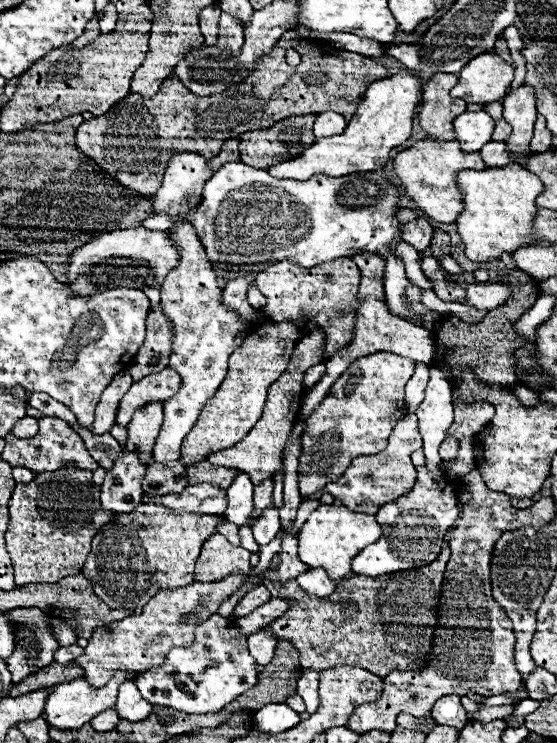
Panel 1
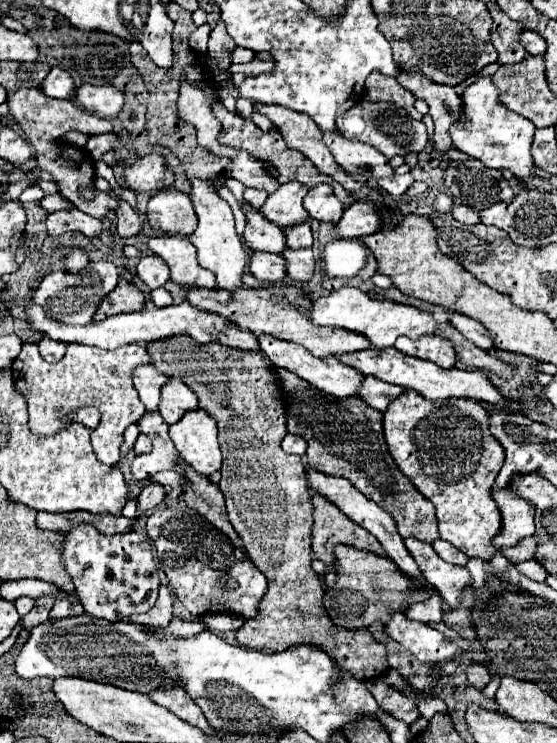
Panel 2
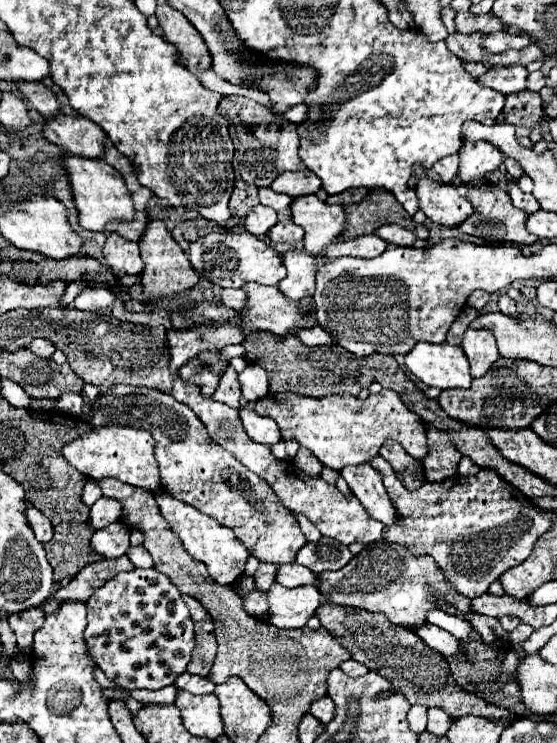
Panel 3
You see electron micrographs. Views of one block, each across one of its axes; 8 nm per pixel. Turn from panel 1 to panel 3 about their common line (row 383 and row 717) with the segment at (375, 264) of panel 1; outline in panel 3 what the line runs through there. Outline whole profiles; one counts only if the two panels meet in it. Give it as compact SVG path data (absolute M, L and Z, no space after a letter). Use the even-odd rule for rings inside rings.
M328 696L312 702L310 714L314 714L314 716L316 716L320 722L324 722L324 724L328 724L328 722L334 718L334 712L336 712L336 704L334 704Z

